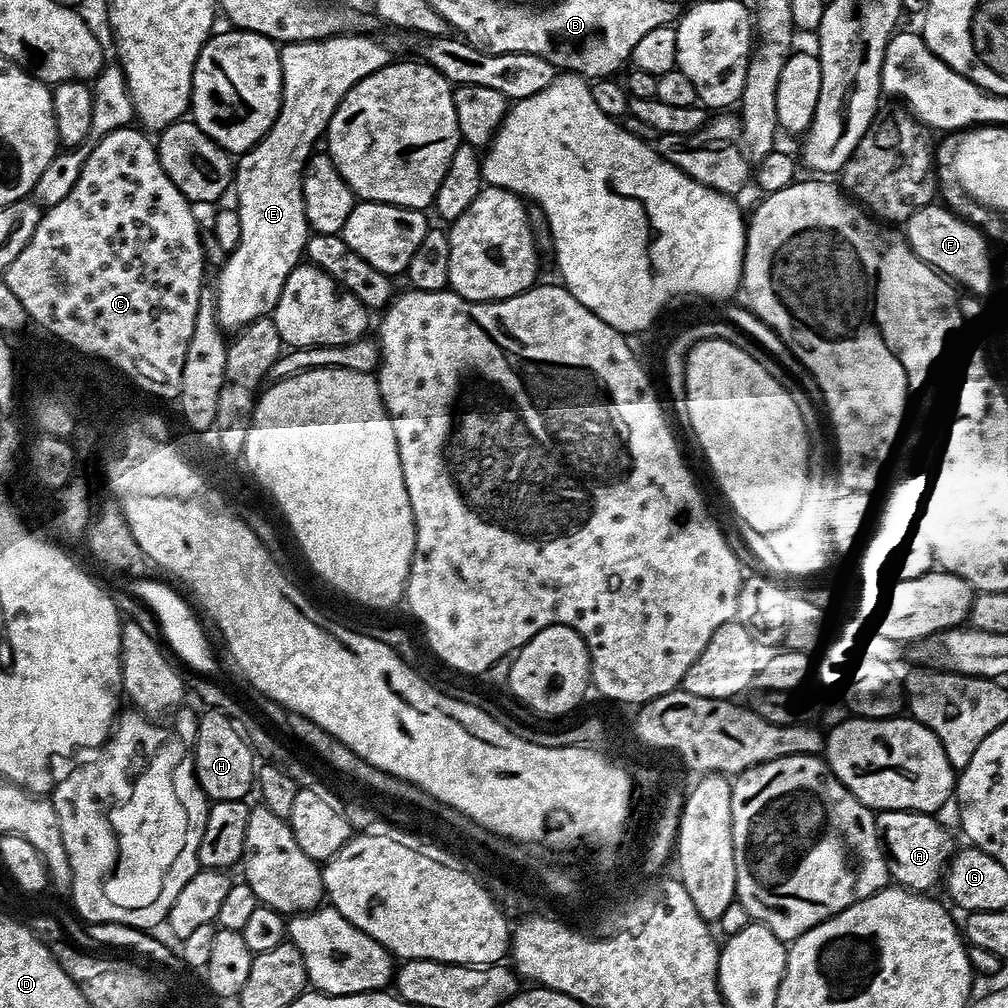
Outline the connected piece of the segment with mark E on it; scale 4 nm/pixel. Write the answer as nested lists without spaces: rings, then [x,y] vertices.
[[[345,32],[342,36],[331,36],[325,40],[311,40],[310,42],[294,42],[293,44],[285,44],[280,48],[281,70],[283,72],[283,80],[281,82],[281,106],[278,110],[277,117],[274,118],[273,125],[270,126],[269,132],[251,149],[243,153],[235,161],[234,164],[234,193],[236,192],[236,201],[234,207],[238,218],[242,218],[242,238],[238,238],[238,246],[234,246],[232,252],[227,253],[223,257],[224,265],[220,268],[220,273],[216,276],[216,284],[214,283],[214,291],[216,294],[216,313],[218,314],[218,322],[225,333],[235,334],[241,328],[247,326],[250,322],[254,322],[263,316],[271,316],[278,298],[282,294],[282,286],[286,286],[286,278],[296,269],[297,264],[301,263],[304,256],[304,248],[308,244],[310,229],[308,219],[306,218],[306,210],[304,209],[304,199],[302,198],[302,178],[304,177],[304,167],[308,165],[308,159],[314,154],[316,143],[321,143],[322,137],[328,131],[328,123],[334,114],[334,110],[340,106],[344,95],[350,91],[356,83],[362,78],[366,78],[370,74],[374,74],[378,70],[382,70],[386,65],[393,63],[394,56],[388,53],[388,48],[377,37],[372,34],[357,34],[355,32]]]

